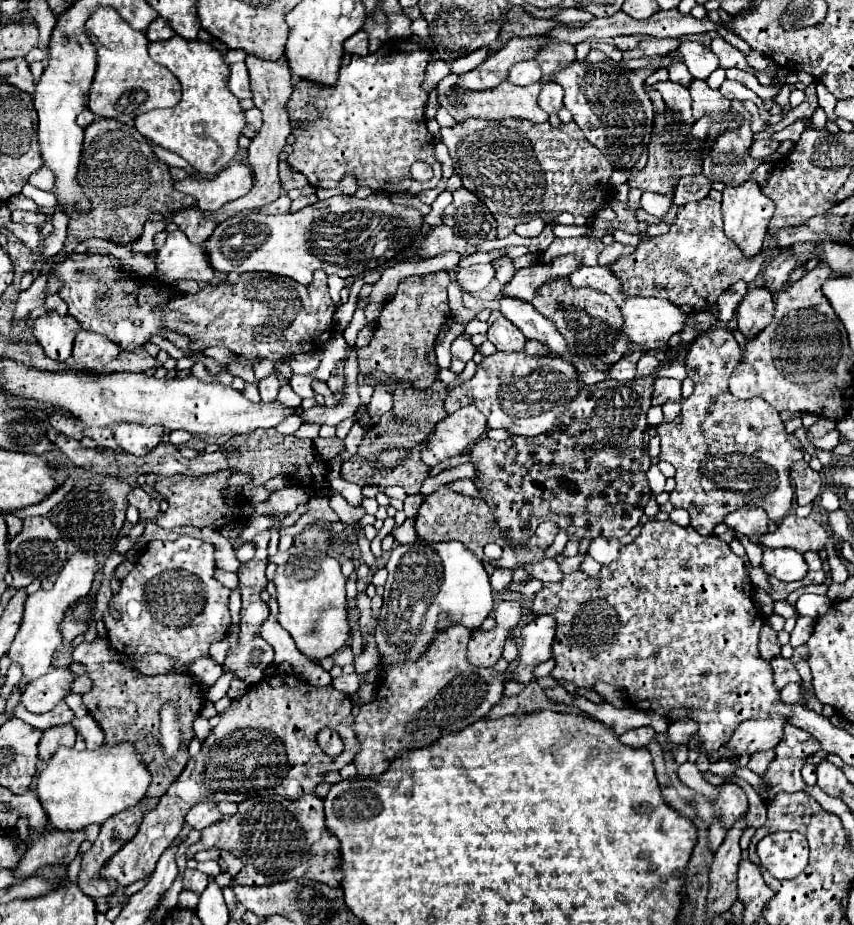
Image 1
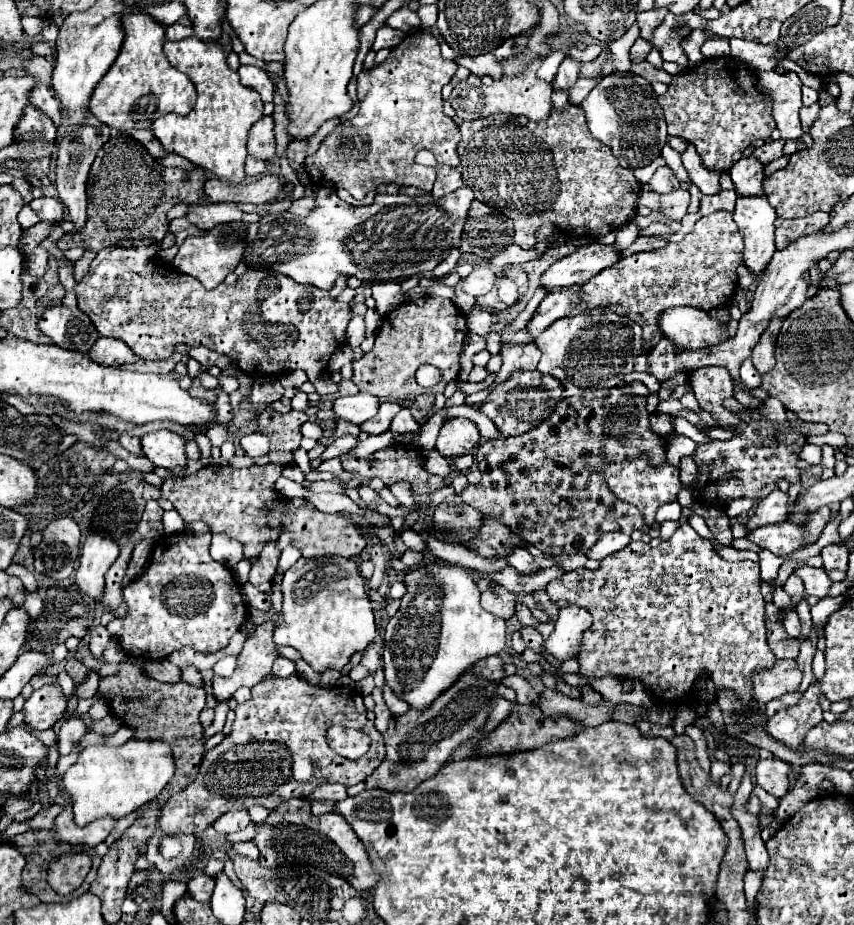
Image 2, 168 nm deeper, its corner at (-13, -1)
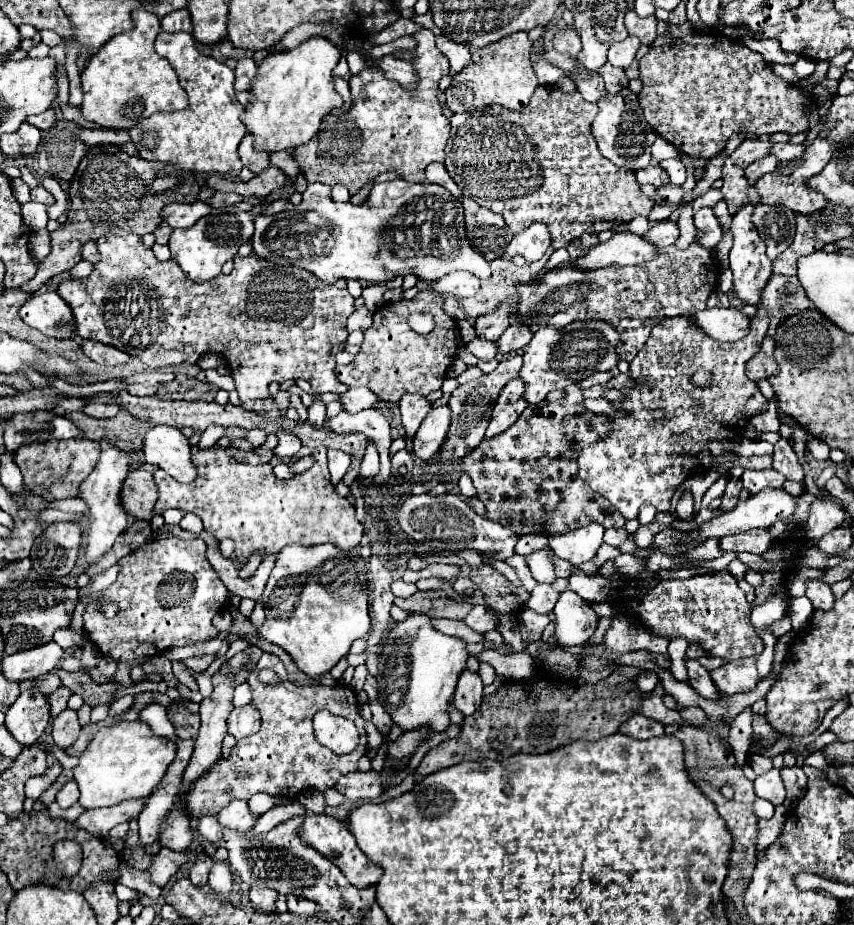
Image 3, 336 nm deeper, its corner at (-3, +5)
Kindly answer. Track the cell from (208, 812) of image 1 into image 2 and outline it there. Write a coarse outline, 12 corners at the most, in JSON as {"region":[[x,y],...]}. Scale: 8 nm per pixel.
{"region":[[246,808],[230,810],[212,828],[222,834],[238,832],[250,824]]}

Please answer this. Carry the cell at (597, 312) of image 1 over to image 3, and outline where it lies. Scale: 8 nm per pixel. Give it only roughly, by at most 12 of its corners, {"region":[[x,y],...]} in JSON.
{"region":[[606,320],[540,328],[524,346],[524,398],[576,386],[620,360]]}

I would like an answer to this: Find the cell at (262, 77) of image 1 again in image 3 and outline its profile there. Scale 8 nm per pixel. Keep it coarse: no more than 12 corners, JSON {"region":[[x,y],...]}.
{"region":[[206,202],[168,204],[162,218],[172,228],[190,228],[212,212]]}

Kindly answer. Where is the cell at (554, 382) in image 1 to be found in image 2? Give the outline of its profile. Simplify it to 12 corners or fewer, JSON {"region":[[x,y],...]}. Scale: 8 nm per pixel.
{"region":[[514,372],[480,408],[502,436],[546,420],[562,400],[556,378]]}

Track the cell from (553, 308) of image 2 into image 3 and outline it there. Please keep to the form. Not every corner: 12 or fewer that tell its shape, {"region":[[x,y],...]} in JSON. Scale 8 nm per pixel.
{"region":[[520,318],[498,338],[500,350],[520,350],[532,338]]}

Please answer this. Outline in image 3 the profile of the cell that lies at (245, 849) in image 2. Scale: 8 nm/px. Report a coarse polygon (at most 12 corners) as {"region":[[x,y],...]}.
{"region":[[298,800],[262,814],[246,836],[266,834],[288,818],[306,814]]}

